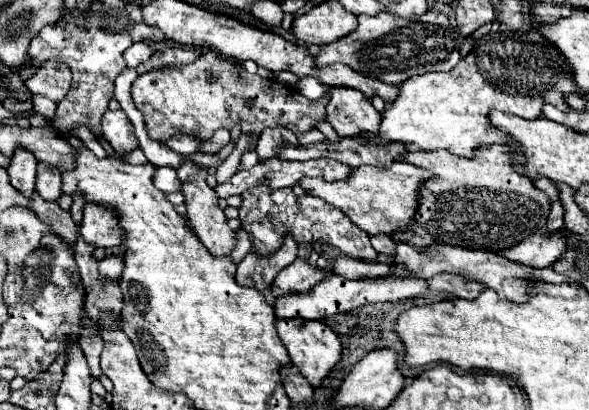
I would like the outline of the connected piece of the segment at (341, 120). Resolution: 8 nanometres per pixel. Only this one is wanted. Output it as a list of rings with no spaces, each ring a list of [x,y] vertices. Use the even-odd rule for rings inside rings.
[[[329,87],[327,93],[327,121],[339,137],[355,137],[361,131],[377,133],[381,115],[361,91],[351,87]]]

